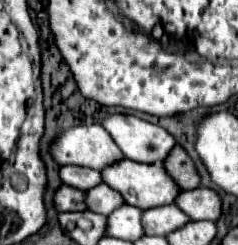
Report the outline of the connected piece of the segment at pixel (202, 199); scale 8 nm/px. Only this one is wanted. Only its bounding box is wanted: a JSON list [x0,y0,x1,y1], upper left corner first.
[173,187,221,221]

